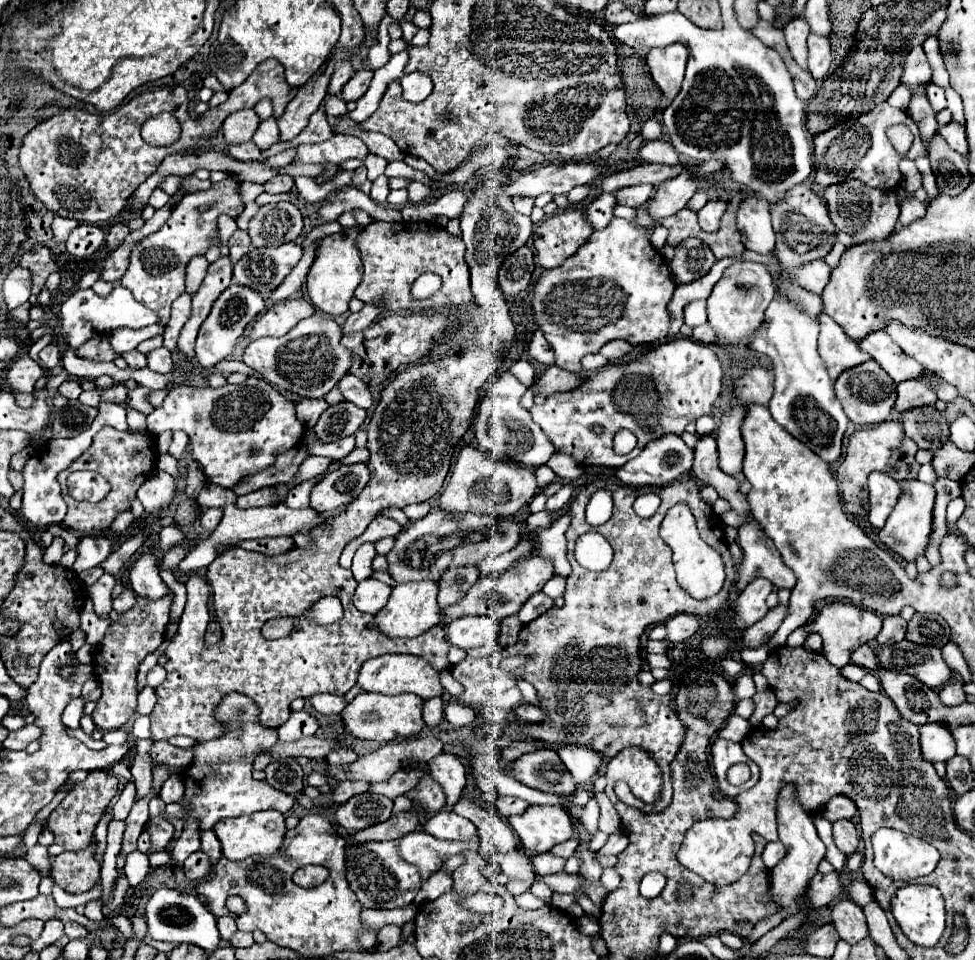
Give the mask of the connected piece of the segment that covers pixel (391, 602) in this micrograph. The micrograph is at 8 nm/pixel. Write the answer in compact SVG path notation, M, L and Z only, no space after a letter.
M414 581L414 583L402 583L392 589L392 595L386 603L386 607L374 615L378 631L386 637L398 639L398 637L418 637L420 633L426 633L426 629L432 629L440 623L440 609L436 603L438 595L438 583L436 581Z

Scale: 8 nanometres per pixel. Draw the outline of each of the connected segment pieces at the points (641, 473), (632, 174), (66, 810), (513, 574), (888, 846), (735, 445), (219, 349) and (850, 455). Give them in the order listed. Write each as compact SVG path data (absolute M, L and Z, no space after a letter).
M666 435L666 437L660 437L658 441L650 441L650 445L646 445L646 449L642 449L638 457L634 457L632 461L628 461L624 467L620 467L616 471L616 477L624 485L630 485L630 487L644 487L644 485L662 487L662 485L670 485L680 475L684 475L684 473L688 473L692 469L692 457L694 457L694 451L680 437Z
M640 163L632 169L626 171L618 171L618 173L610 173L606 175L604 181L604 191L606 193L614 193L622 187L628 185L640 185L640 183L650 183L654 187L658 187L660 183L674 179L676 175L680 175L684 171L684 165L660 165L660 163Z
M90 771L84 781L74 785L64 801L56 807L56 811L48 819L48 829L54 833L56 843L62 845L66 851L80 851L86 849L94 841L94 829L102 815L108 809L108 803L118 791L118 779L106 771Z
M540 555L526 557L526 559L518 561L516 567L512 565L506 573L480 577L478 583L474 587L470 587L468 593L456 605L442 609L442 615L446 617L446 621L454 621L454 619L468 617L468 615L486 615L486 617L492 617L496 621L502 621L504 617L516 615L520 611L520 607L528 601L528 597L542 591L542 587L546 585L546 581L550 577L554 577L554 565L550 559L544 559Z
M878 829L872 835L872 841L876 841L874 865L886 877L896 881L928 875L932 869L936 869L936 863L940 859L938 851L930 843L896 829Z
M734 405L730 411L722 415L722 423L716 431L718 453L720 453L720 469L740 483L746 479L742 473L742 459L744 459L744 441L742 441L742 421L746 417L746 409L742 405Z
M230 285L222 291L222 295L216 299L210 315L200 327L198 339L196 339L196 359L204 369L212 369L218 361L232 355L236 349L246 325L264 311L264 299L260 293L254 293L252 289L242 289L242 285Z
M886 421L882 425L874 425L874 427L866 427L866 429L858 429L850 435L850 443L846 449L846 457L840 463L838 471L836 471L836 479L840 485L840 493L842 493L842 503L844 509L852 515L868 515L868 489L866 489L866 479L872 471L884 471L894 475L896 481L904 481L904 479L916 479L920 465L916 463L914 455L918 451L918 445L914 445L914 441L910 441L904 435L902 423L894 423L894 421Z

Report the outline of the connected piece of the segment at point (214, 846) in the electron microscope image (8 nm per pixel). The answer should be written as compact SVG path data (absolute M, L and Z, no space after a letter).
M204 831L200 835L200 841L202 841L202 851L212 859L212 861L218 861L222 857L222 849L220 849L220 841L216 839L216 835L212 831Z

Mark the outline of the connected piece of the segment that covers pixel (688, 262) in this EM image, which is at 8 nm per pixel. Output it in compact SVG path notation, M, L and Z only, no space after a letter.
M686 239L676 247L676 255L668 263L668 269L674 283L682 285L704 277L714 263L716 257L712 255L708 245L704 245L700 239Z

